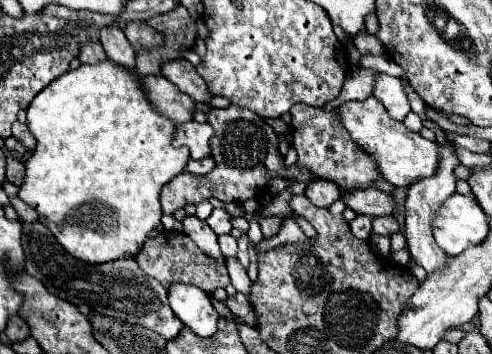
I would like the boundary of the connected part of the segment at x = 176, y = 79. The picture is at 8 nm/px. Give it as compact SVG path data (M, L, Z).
M176 59L174 63L168 63L162 67L162 75L170 79L180 91L188 93L192 99L200 103L208 103L212 99L212 93L204 79L196 73L196 67L188 63L186 59Z

